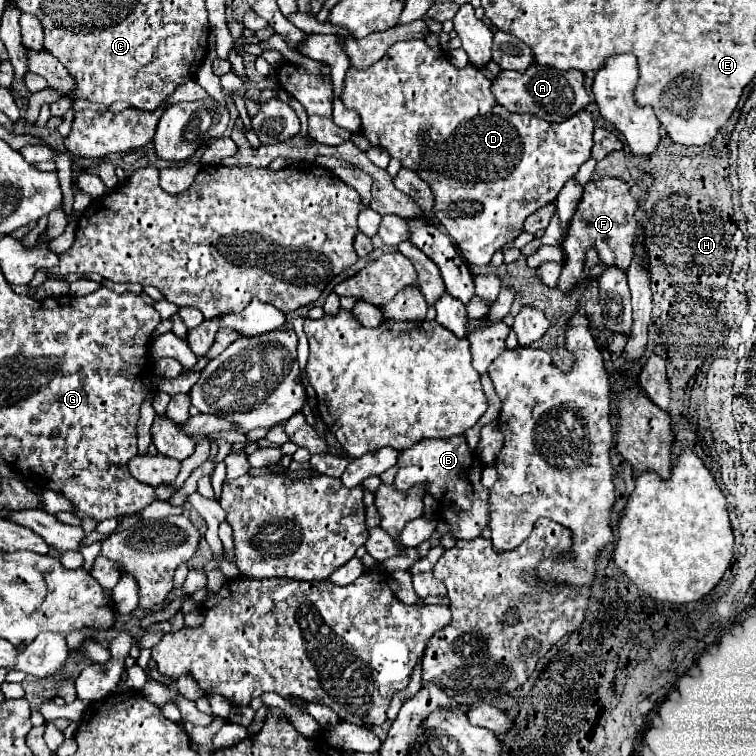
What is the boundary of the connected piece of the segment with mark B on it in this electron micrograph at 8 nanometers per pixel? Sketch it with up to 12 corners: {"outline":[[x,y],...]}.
{"outline":[[466,437],[398,457],[394,487],[426,485],[438,533],[472,541],[490,523],[482,461]]}

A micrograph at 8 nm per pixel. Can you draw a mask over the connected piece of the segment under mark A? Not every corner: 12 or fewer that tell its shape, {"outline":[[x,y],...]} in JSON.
{"outline":[[500,71],[492,93],[510,113],[560,123],[590,97],[582,71]]}

